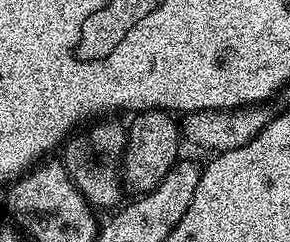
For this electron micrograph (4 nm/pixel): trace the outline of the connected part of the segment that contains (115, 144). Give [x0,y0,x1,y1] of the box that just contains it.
[61,119,127,211]

